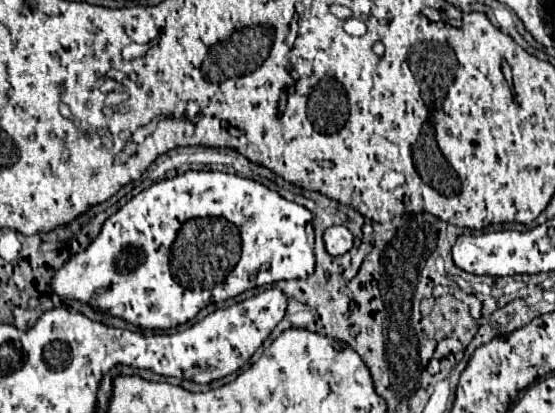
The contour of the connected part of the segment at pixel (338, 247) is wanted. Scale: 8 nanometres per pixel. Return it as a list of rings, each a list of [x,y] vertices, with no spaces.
[[[331,226],[325,230],[325,248],[331,256],[341,256],[353,248],[353,234],[345,226]]]

